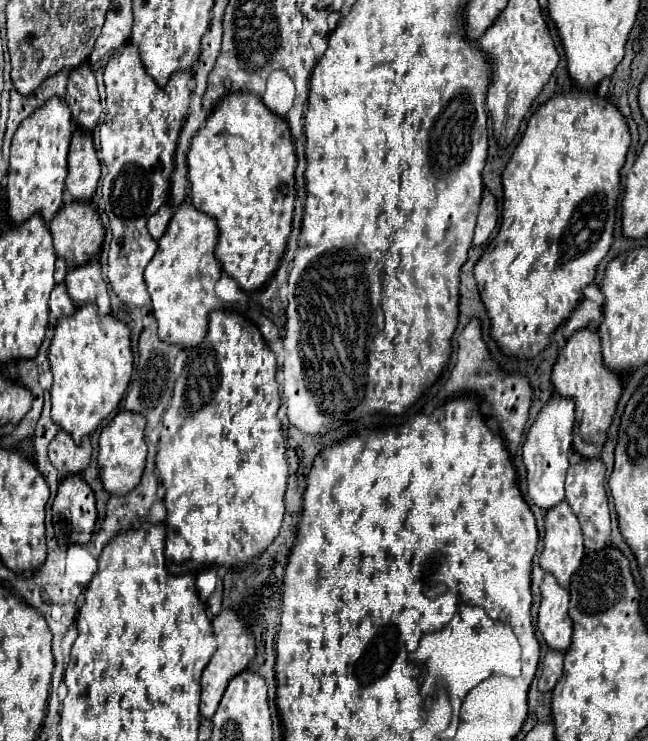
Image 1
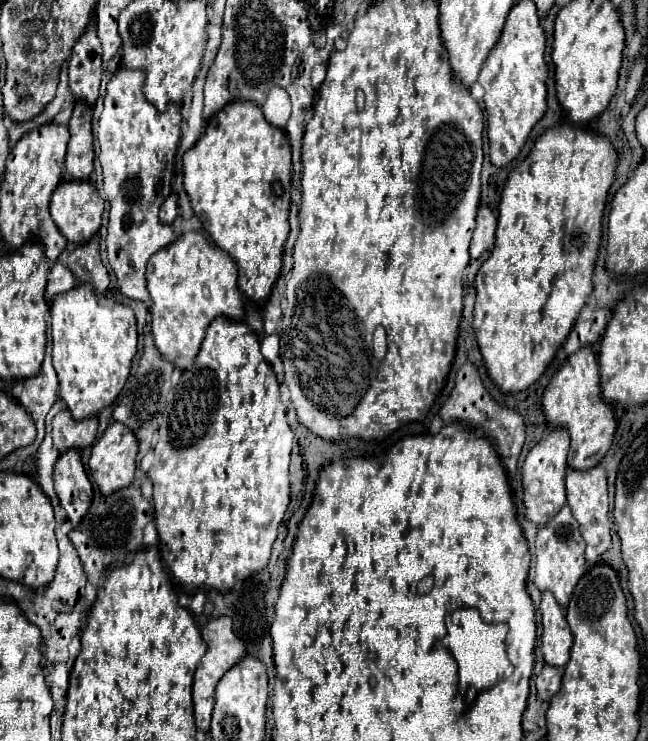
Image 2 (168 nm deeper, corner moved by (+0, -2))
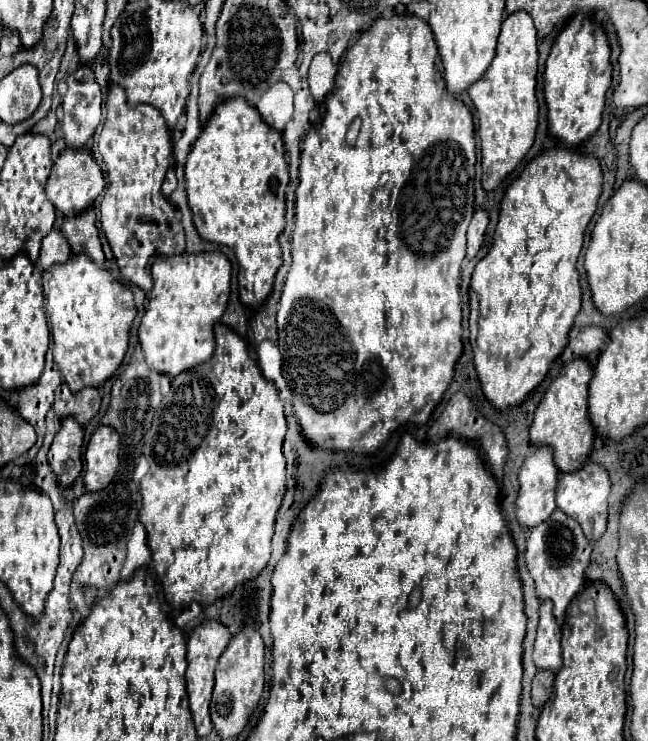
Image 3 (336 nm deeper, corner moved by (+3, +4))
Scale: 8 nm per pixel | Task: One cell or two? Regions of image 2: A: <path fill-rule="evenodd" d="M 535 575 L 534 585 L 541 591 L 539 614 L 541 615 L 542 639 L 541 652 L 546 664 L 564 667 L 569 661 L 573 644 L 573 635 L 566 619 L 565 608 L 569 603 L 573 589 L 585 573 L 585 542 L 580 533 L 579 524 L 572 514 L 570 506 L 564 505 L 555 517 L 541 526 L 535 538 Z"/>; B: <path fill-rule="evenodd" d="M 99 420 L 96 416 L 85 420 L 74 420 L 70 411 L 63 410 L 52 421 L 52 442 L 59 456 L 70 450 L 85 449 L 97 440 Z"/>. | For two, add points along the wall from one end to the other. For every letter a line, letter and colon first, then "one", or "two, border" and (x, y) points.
A: two, border (541, 592), (548, 590), (564, 608)
B: one

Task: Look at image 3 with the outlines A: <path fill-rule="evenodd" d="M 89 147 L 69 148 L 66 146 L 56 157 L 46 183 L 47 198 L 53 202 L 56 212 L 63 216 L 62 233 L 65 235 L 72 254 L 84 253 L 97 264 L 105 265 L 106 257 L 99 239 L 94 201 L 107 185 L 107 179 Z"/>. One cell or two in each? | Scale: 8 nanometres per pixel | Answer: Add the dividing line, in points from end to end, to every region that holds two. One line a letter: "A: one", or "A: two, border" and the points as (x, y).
A: two, border (92, 206), (87, 206), (77, 214), (63, 216)

